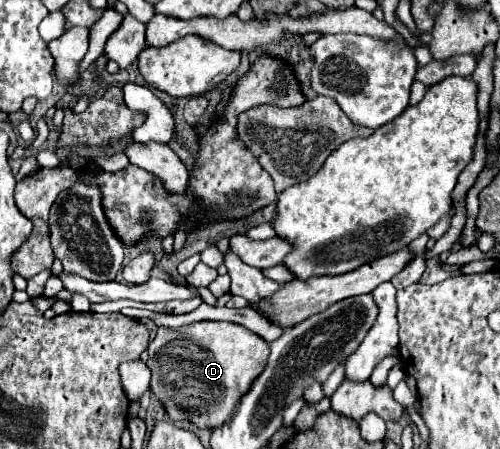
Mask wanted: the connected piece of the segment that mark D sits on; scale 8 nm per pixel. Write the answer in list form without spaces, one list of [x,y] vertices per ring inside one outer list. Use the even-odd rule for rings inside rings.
[[[195,322],[179,330],[159,328],[149,344],[147,366],[151,370],[151,392],[161,400],[171,420],[189,420],[199,428],[215,428],[231,418],[233,406],[263,372],[269,356],[269,344],[255,332],[233,322]]]

